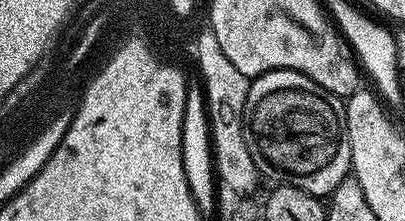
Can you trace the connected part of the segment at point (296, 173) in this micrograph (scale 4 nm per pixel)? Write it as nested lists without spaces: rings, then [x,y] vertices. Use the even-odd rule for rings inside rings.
[[[282,68],[250,81],[243,133],[260,177],[275,180],[271,182],[327,198],[351,172],[344,101],[300,72]]]

